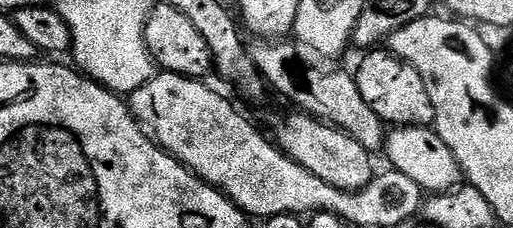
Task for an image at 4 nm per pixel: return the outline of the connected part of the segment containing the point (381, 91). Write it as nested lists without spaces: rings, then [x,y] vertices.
[[[375,48],[363,58],[359,70],[354,71],[357,88],[361,88],[361,96],[381,116],[381,120],[392,127],[425,126],[430,127],[435,121],[433,100],[429,100],[429,88],[425,88],[425,80],[408,62],[402,62],[397,55],[383,48]]]

